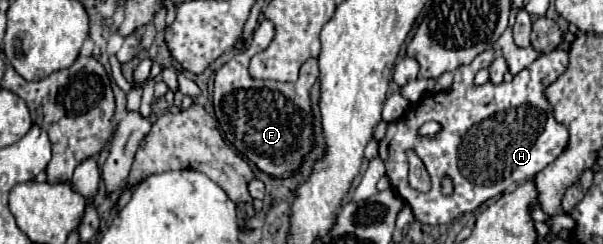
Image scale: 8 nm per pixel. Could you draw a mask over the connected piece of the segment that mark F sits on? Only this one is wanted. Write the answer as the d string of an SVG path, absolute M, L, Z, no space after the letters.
M264 19L256 29L252 43L244 53L234 55L216 71L214 79L214 111L216 119L226 135L226 139L250 161L258 165L260 171L272 177L288 177L298 167L302 157L312 147L312 111L308 83L314 85L318 79L318 61L308 59L300 77L294 83L278 81L256 81L248 75L250 59L264 51L274 39L275 30L268 19Z

